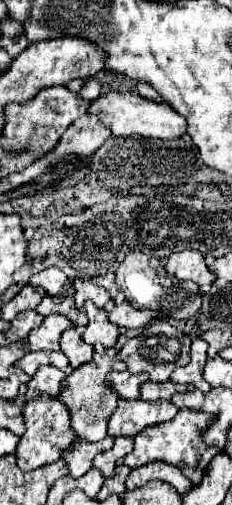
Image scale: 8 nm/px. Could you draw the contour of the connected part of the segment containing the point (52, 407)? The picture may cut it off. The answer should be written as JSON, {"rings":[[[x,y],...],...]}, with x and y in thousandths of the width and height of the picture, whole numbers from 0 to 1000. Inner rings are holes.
{"rings":[[[155,786],[103,802],[103,842],[112,853],[69,885],[69,921],[95,933],[138,933],[155,925],[233,917],[259,909],[259,889],[293,885],[328,869],[310,861],[310,850],[293,846],[293,806],[267,806],[267,798],[233,786]]]}

